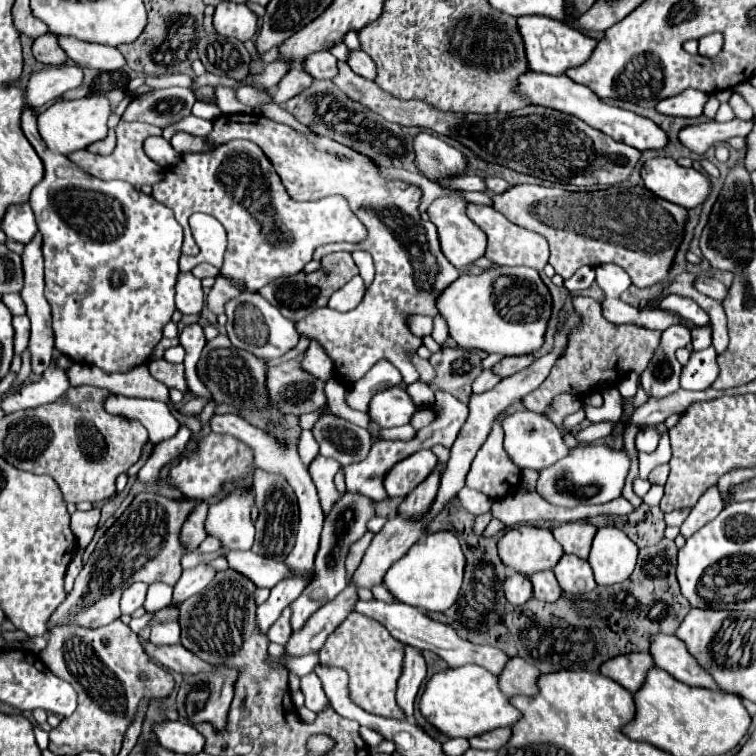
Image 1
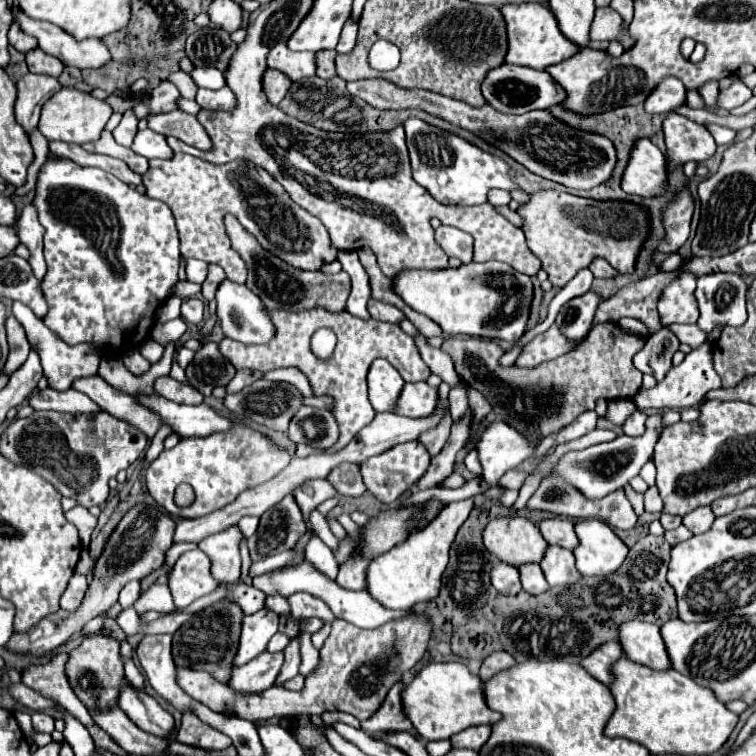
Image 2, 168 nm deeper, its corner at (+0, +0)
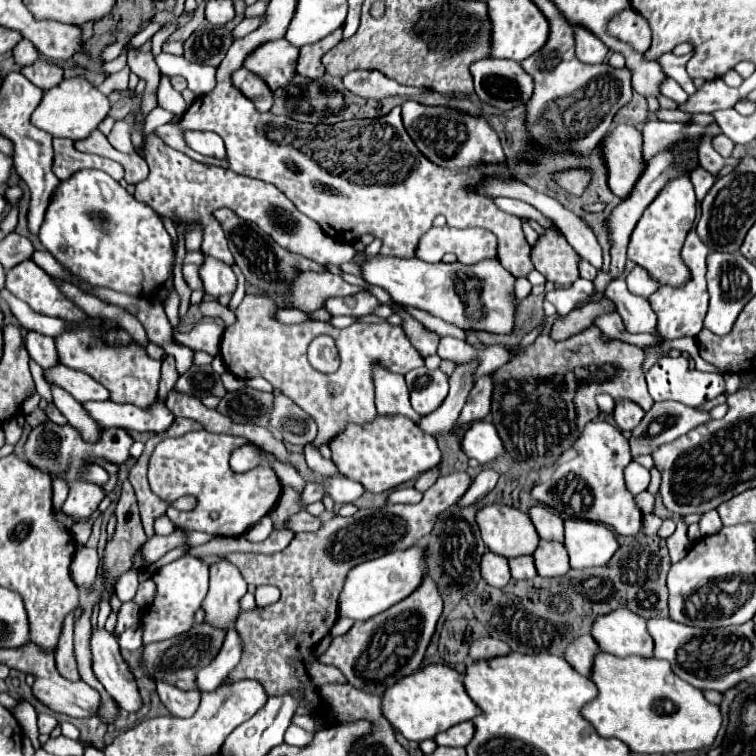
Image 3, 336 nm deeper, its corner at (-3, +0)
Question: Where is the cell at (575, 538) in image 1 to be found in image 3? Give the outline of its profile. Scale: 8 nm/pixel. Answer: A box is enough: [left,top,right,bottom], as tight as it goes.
[528,505,562,543]

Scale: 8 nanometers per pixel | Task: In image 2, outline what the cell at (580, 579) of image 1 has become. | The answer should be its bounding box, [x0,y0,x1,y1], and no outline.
[539,545,581,587]

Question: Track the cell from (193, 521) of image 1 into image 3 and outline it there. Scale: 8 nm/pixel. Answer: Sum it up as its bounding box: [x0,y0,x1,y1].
[114,603,140,635]

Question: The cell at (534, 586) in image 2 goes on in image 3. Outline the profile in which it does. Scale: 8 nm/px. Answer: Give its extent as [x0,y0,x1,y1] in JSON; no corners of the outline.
[508,555,536,579]

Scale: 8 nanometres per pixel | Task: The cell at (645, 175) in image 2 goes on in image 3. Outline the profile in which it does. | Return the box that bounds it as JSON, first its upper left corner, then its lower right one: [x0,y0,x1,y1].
[600,125,642,197]

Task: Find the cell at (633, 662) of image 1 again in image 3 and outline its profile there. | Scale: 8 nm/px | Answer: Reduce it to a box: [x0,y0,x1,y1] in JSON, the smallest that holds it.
[564,635,598,675]

